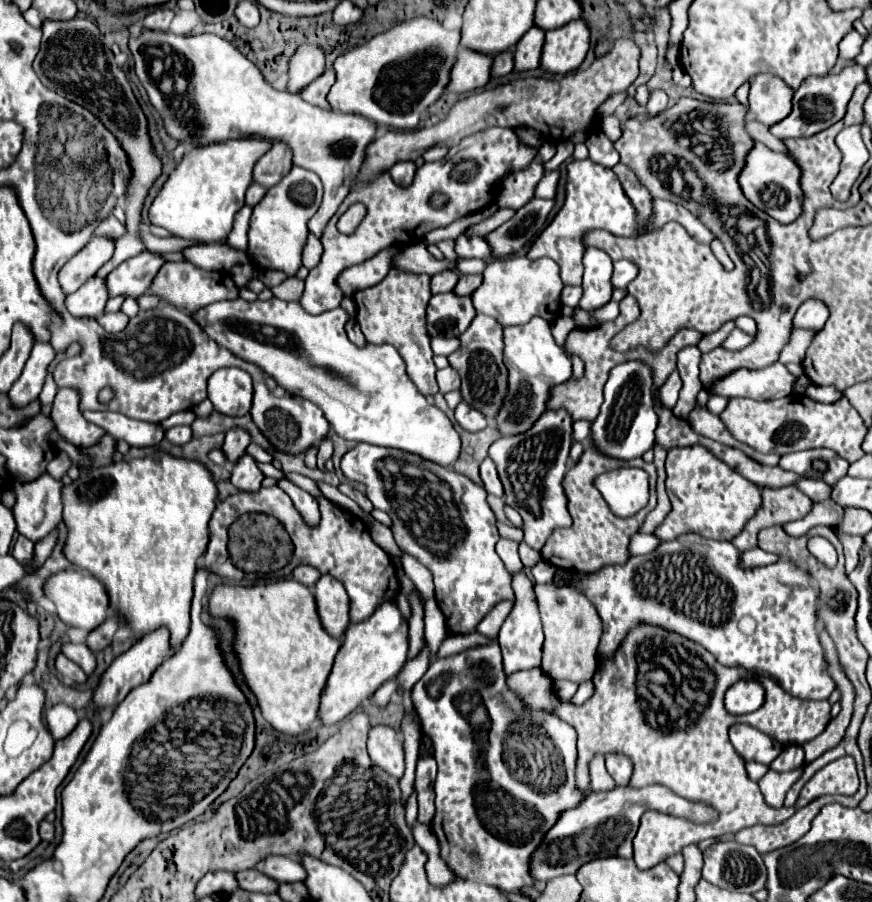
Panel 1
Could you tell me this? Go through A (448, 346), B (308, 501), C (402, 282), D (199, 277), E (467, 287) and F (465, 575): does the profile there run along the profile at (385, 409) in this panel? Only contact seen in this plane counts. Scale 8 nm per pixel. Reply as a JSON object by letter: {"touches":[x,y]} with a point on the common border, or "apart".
{"A":"apart","B":"apart","C":{"touches":[404,364]},"D":{"touches":[215,301]},"E":"apart","F":{"touches":[406,451]}}

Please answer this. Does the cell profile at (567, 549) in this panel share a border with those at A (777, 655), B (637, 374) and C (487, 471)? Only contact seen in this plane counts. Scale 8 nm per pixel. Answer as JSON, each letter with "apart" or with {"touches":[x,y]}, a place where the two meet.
{"A":{"touches":[608,565]},"B":{"touches":[610,455]},"C":"apart"}

